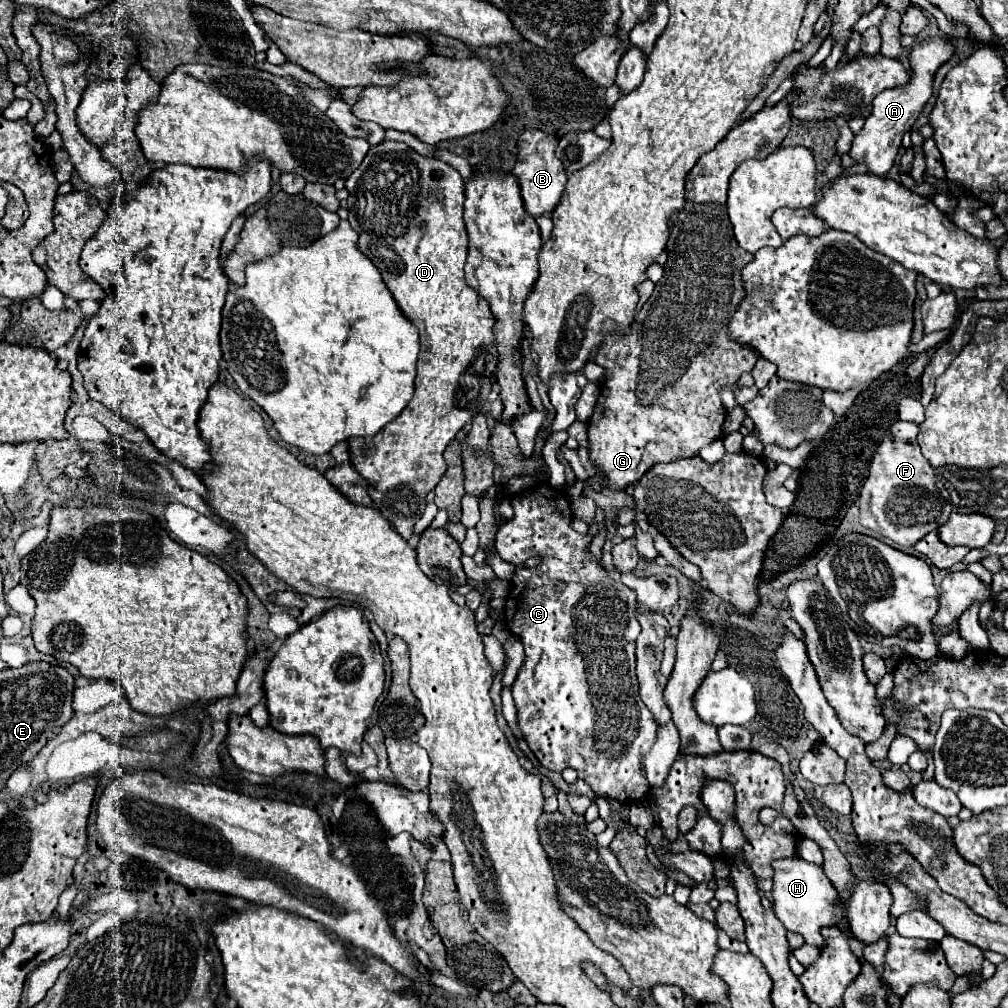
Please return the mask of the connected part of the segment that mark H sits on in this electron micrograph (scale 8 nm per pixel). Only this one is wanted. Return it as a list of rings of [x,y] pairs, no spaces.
[[[797,856],[793,858],[783,858],[775,860],[773,864],[773,912],[777,918],[783,922],[783,926],[791,932],[799,932],[807,944],[811,946],[821,946],[823,936],[821,928],[825,926],[835,926],[843,910],[839,908],[837,900],[837,890],[831,884],[831,880],[825,876],[823,868],[811,862],[805,862]]]

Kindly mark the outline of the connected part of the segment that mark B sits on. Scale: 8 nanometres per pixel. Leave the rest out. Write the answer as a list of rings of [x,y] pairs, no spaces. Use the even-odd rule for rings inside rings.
[[[527,130],[519,136],[519,142],[517,142],[519,152],[517,152],[517,162],[511,170],[511,174],[517,178],[519,188],[521,188],[523,206],[533,218],[553,212],[555,206],[559,204],[561,194],[567,184],[567,174],[565,174],[559,158],[555,156],[555,146],[557,146],[557,138],[549,136],[541,130]]]

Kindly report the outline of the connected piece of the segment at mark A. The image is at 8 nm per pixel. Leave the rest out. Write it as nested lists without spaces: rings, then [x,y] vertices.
[[[927,38],[923,42],[913,44],[911,52],[907,56],[909,64],[911,64],[911,80],[907,84],[903,84],[903,86],[895,86],[895,88],[883,90],[879,96],[875,96],[873,112],[865,120],[863,130],[855,136],[853,146],[851,146],[851,156],[857,162],[867,164],[871,174],[885,176],[891,170],[893,160],[895,160],[895,156],[899,152],[903,134],[911,130],[911,126],[919,118],[923,106],[927,104],[927,100],[933,94],[935,72],[939,70],[941,64],[949,62],[953,52],[955,52],[955,46],[951,42],[947,42],[947,40],[943,40],[943,38]]]

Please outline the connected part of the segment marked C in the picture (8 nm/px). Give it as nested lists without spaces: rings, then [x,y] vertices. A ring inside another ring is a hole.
[[[548,483],[538,485],[531,490],[525,490],[525,492],[519,492],[519,494],[511,495],[510,503],[513,508],[513,518],[503,522],[499,526],[499,532],[497,532],[497,538],[495,538],[495,548],[499,552],[499,556],[507,562],[513,562],[517,566],[515,570],[515,576],[511,580],[513,585],[511,591],[505,598],[505,622],[507,622],[507,628],[509,632],[513,632],[523,648],[525,648],[525,660],[523,660],[523,666],[511,686],[511,694],[513,694],[513,700],[517,704],[517,716],[519,716],[519,726],[525,734],[525,742],[529,744],[529,748],[535,752],[537,760],[549,768],[549,770],[555,770],[555,772],[561,772],[565,768],[573,768],[577,770],[579,778],[585,780],[591,790],[595,794],[601,794],[601,796],[607,796],[611,800],[619,800],[619,802],[633,802],[633,800],[647,800],[649,796],[649,782],[647,782],[647,776],[643,772],[643,756],[647,754],[647,748],[651,748],[651,744],[655,742],[655,728],[657,728],[657,722],[651,714],[651,710],[643,704],[643,700],[639,698],[639,686],[637,686],[637,676],[635,676],[635,638],[639,636],[641,628],[639,628],[639,622],[635,618],[635,608],[637,608],[637,598],[635,598],[635,592],[631,592],[625,584],[621,582],[613,582],[607,574],[607,570],[603,568],[601,560],[599,558],[593,558],[591,552],[587,550],[589,544],[591,544],[591,536],[589,534],[579,534],[571,528],[571,506],[567,504],[567,496],[557,490],[557,488],[549,487]],[[527,558],[539,558],[541,564],[535,566],[535,568],[523,568],[523,562]]]

